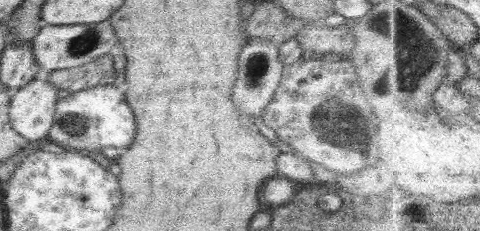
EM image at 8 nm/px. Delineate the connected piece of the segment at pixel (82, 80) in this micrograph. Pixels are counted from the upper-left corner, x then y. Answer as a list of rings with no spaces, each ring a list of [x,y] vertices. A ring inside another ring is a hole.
[[[107,53],[77,68],[52,70],[47,74],[47,79],[57,91],[65,90],[68,93],[99,85],[111,85],[116,73],[112,64],[112,56]]]

